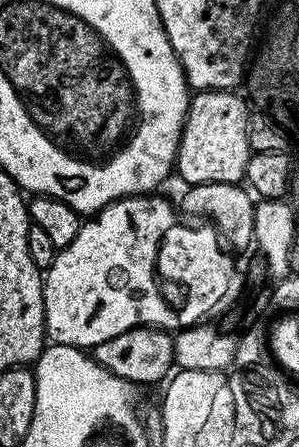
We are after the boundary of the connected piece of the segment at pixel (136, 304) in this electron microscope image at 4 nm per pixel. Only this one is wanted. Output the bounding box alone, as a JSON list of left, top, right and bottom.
[42,195,208,350]

